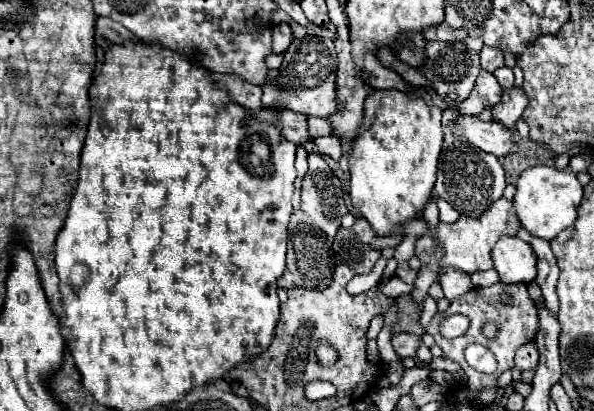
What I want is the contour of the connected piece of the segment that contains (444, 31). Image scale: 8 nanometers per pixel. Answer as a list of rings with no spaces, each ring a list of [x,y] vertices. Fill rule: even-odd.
[[[437,25],[437,27],[429,27],[429,31],[423,31],[425,39],[431,41],[431,39],[437,39],[437,41],[453,41],[453,39],[461,39],[465,35],[461,33],[467,33],[467,31],[461,31],[461,29],[451,29],[449,25]]]

